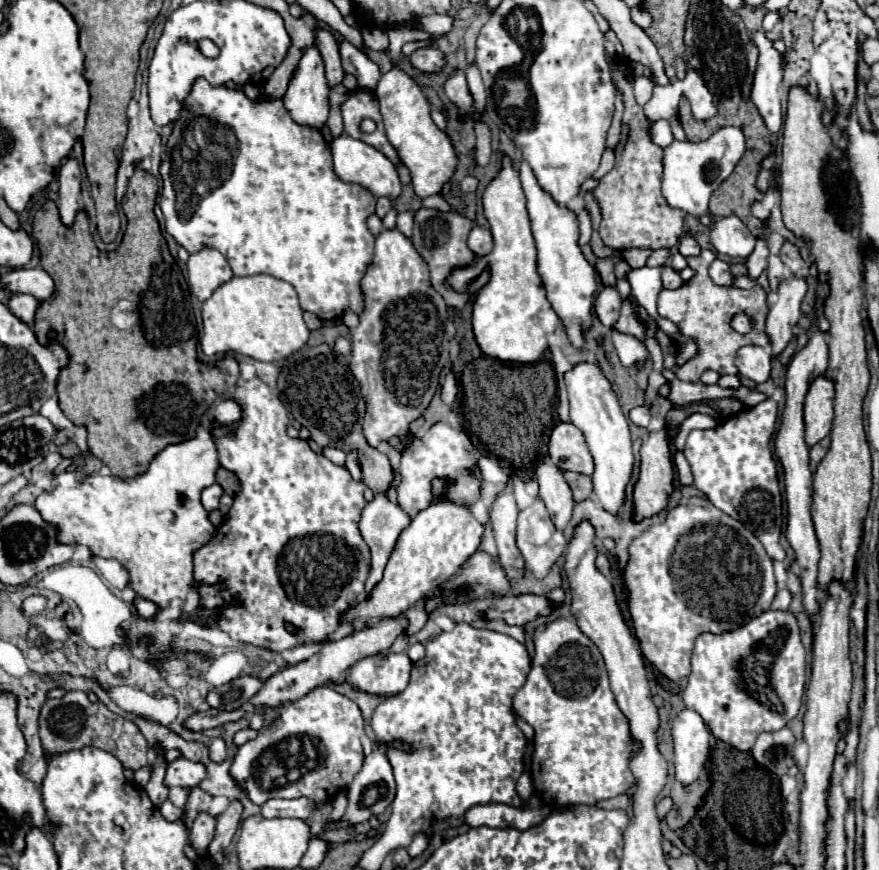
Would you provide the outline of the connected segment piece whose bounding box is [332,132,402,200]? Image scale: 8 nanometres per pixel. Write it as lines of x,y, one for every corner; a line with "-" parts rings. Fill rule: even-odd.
340,134
332,140
332,156
334,156
334,170
336,174
344,180
344,182
354,182
354,184
360,184
364,188
368,188
374,196
388,196
388,198
398,198
400,190
402,190
402,184
400,184
400,178
398,178
398,172
396,172
396,166
380,152
376,150
374,146
362,142
362,140
356,140
348,134

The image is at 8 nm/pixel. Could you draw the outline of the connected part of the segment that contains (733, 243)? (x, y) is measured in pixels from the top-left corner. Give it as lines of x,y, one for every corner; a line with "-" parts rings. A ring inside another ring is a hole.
738,216
712,218
710,222
710,242
720,254
748,258
756,246
756,238
744,226

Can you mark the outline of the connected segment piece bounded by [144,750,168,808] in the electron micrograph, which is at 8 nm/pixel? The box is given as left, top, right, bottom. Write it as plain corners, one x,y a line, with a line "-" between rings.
158,750
158,760
150,766
152,768
152,778
150,778
150,782
146,784
146,794
148,794
148,798
152,800
152,804
156,806
156,808
160,808
160,804
166,800
166,796
168,796
168,788
164,786
164,770
166,770
166,762
164,762
164,756
162,756
162,752

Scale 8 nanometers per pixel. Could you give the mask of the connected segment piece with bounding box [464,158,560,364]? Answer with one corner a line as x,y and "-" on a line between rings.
504,158
500,174
488,184
482,204
494,236
494,250
464,268
470,270
474,278
484,270
490,272
488,284
476,294
474,300
474,336
480,350
490,358
516,364
534,364
548,348
546,336
560,326
560,318
552,310
536,270
536,244
530,230
526,196
520,186
518,170
512,166
510,158

